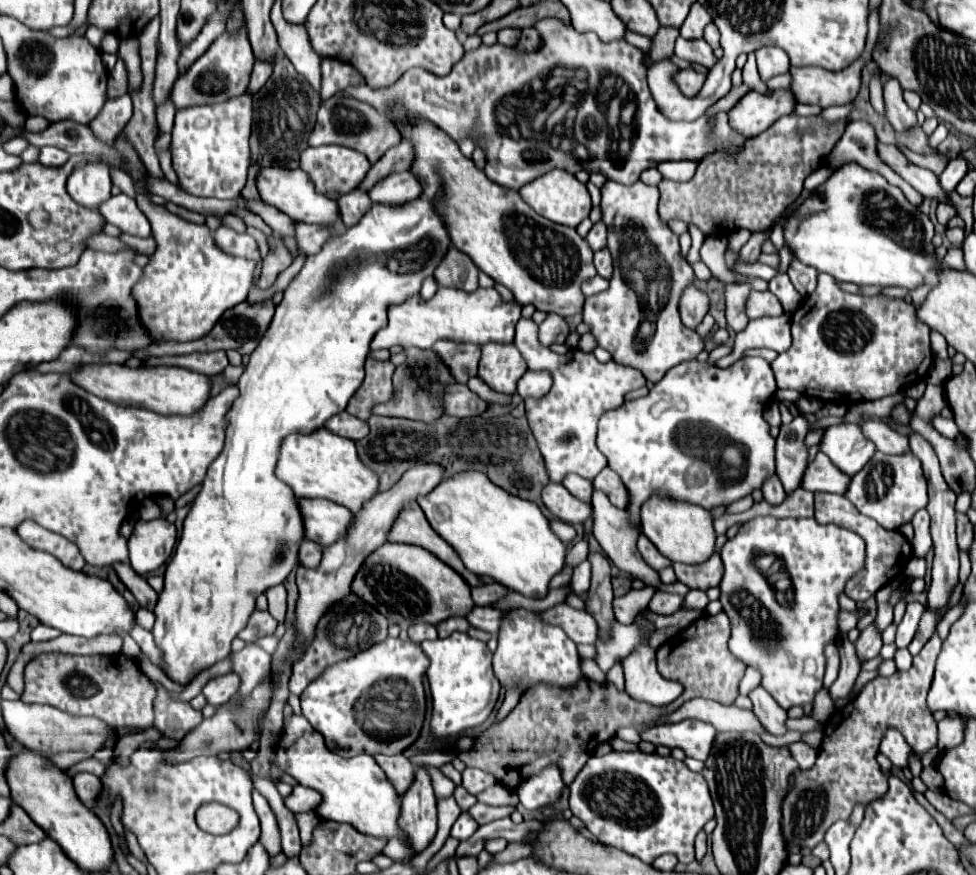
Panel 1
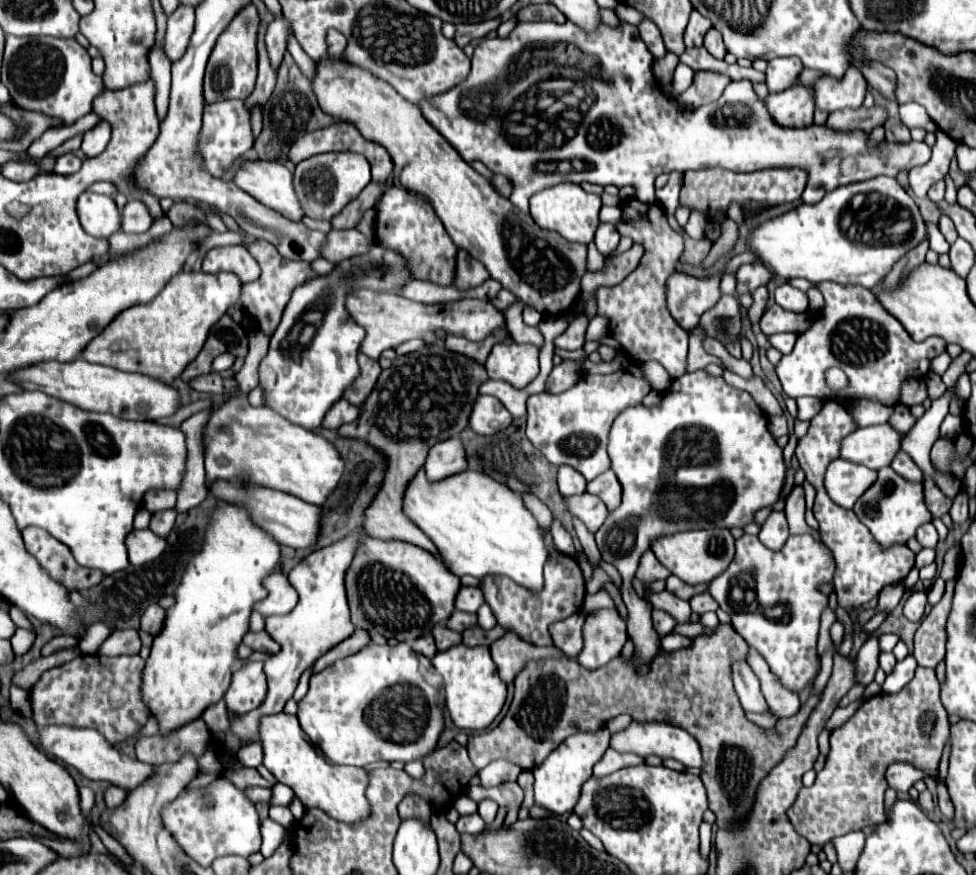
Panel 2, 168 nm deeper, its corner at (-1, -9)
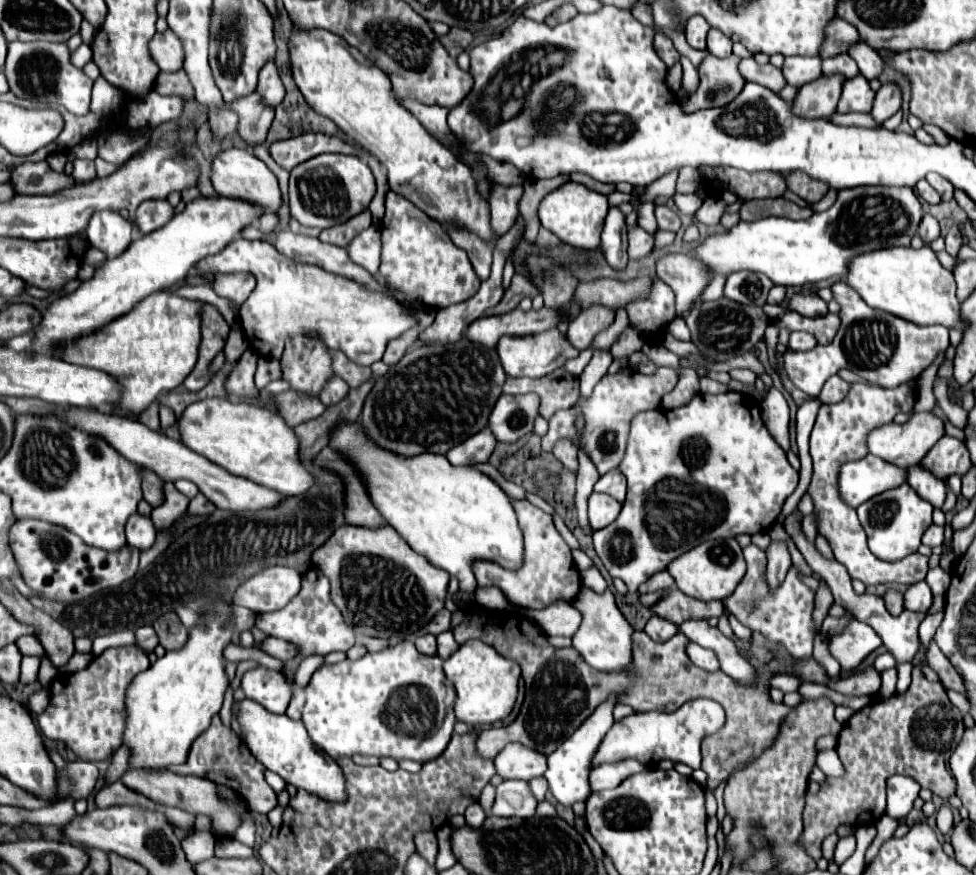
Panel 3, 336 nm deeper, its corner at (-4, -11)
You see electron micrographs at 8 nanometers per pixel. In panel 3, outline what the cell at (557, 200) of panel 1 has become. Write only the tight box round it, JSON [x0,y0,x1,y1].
[538,182,610,250]

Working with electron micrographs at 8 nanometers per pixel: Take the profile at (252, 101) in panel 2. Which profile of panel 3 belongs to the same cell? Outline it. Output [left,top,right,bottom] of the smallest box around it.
[228,92,274,144]

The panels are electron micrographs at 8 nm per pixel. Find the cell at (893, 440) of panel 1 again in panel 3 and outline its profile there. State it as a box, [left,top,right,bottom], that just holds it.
[906,464,946,508]

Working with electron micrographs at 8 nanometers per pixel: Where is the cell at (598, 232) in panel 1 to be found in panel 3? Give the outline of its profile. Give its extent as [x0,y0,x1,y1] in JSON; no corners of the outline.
[602,208,628,270]

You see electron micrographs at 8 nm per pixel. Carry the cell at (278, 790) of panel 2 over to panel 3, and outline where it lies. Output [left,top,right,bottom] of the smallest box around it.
[170,716,278,814]

